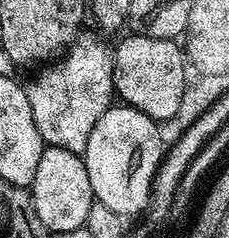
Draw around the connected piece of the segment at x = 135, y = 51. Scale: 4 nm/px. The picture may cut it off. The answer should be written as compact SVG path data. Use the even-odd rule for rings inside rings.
M132 34L126 38L113 47L115 95L123 98L120 100L126 106L137 109L156 121L173 117L180 108L182 94L189 86L189 67L185 62L184 48L173 39Z

